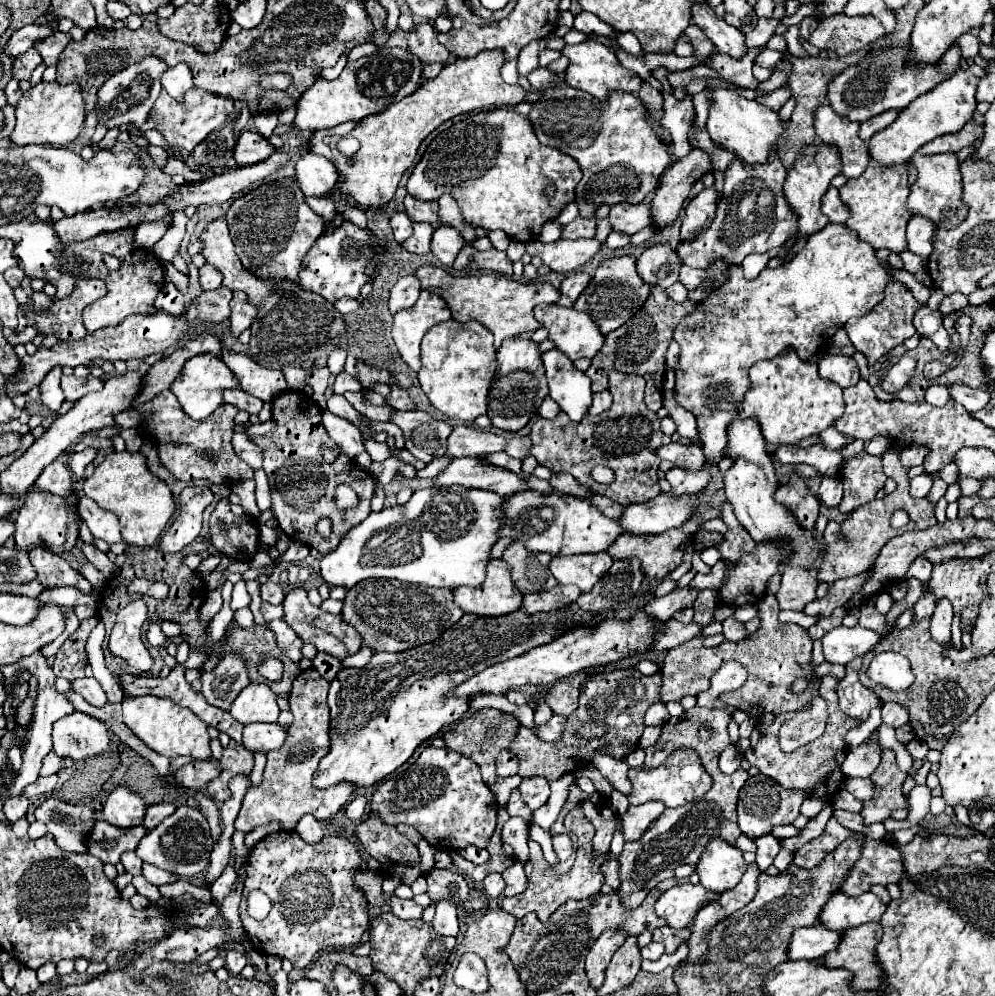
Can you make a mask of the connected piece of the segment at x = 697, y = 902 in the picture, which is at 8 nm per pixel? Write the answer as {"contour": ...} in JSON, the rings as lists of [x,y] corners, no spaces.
{"contour":[[[675,885],[667,889],[655,903],[655,913],[661,917],[669,927],[687,927],[689,921],[697,915],[697,911],[705,905],[715,901],[719,895],[709,893],[701,885]]]}

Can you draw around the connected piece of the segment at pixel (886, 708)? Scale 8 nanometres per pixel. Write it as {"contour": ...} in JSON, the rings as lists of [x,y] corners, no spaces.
{"contour":[[[883,703],[883,723],[889,727],[901,727],[909,721],[909,713],[899,703]]]}

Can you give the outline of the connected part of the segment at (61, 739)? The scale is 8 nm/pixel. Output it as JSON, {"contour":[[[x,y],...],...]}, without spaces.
{"contour":[[[73,711],[53,725],[53,751],[73,761],[93,757],[109,747],[107,725],[95,717]]]}

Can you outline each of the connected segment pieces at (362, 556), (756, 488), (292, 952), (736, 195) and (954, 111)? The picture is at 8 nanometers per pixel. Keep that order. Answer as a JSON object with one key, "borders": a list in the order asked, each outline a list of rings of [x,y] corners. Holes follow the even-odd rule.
{"borders":[[[[461,485],[451,487],[427,487],[417,489],[405,505],[393,505],[379,513],[371,513],[365,521],[355,525],[341,539],[339,547],[321,559],[321,577],[329,585],[341,585],[351,589],[363,579],[397,579],[403,583],[417,583],[427,587],[455,589],[461,585],[477,587],[485,579],[485,565],[489,551],[497,541],[497,529],[501,525],[499,505],[503,497],[491,491],[465,489]]],[[[737,415],[731,423],[729,423],[729,433],[727,433],[729,441],[725,447],[725,455],[733,459],[733,465],[725,471],[723,483],[725,483],[725,495],[729,499],[729,503],[733,505],[733,511],[739,519],[739,523],[751,533],[751,537],[755,541],[763,541],[763,539],[785,539],[791,541],[793,547],[793,557],[787,561],[789,565],[801,565],[801,567],[811,567],[811,563],[817,557],[817,549],[819,549],[819,541],[823,537],[825,525],[827,525],[827,517],[819,515],[817,517],[817,529],[813,533],[801,529],[795,521],[795,517],[779,503],[775,503],[773,493],[777,489],[777,477],[775,477],[775,469],[773,469],[773,461],[771,455],[767,453],[767,443],[761,437],[761,427],[753,421],[753,417],[741,421],[741,417]]],[[[277,831],[261,839],[247,859],[247,879],[239,905],[241,923],[249,933],[253,949],[261,955],[285,957],[295,969],[305,969],[323,949],[355,947],[369,925],[369,917],[367,921],[363,917],[367,901],[353,883],[353,873],[361,865],[359,847],[343,837],[331,835],[319,845],[307,845],[295,831]],[[251,889],[261,889],[273,901],[263,921],[255,921],[247,913],[247,895]]],[[[777,155],[769,157],[765,165],[743,165],[733,161],[725,171],[725,189],[717,205],[717,215],[707,229],[707,241],[697,237],[677,247],[677,255],[689,267],[709,267],[717,257],[741,265],[749,253],[767,253],[769,249],[781,247],[789,237],[797,233],[797,217],[789,205],[783,203],[783,183],[787,171]]],[[[959,69],[953,77],[945,79],[937,89],[931,89],[931,93],[923,93],[909,105],[909,109],[901,111],[897,121],[879,131],[869,139],[869,153],[871,157],[881,163],[881,165],[903,165],[911,159],[911,155],[923,145],[929,143],[941,135],[947,133],[957,133],[971,117],[975,111],[975,93],[977,93],[977,83],[979,77],[975,77],[971,71]]]]}

